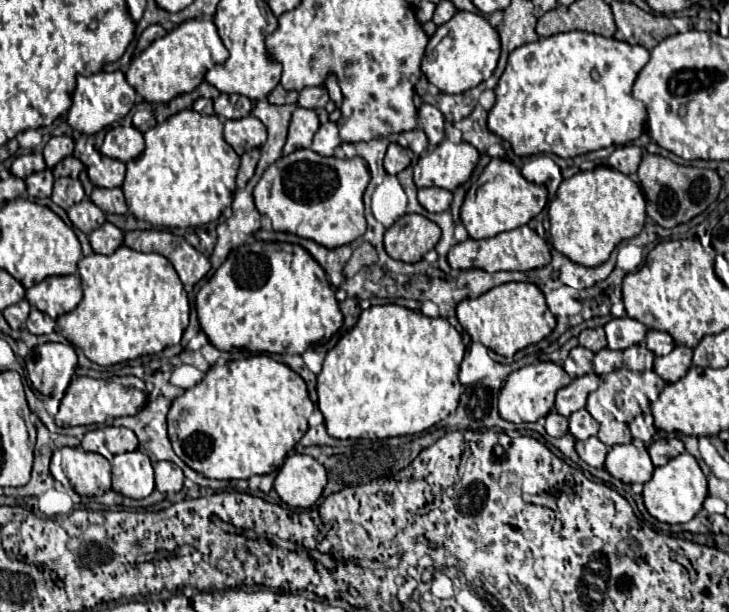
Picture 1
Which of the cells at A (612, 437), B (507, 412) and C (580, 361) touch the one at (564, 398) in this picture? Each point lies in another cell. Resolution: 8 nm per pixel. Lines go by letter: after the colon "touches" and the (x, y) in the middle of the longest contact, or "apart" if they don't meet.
A: apart
B: touches (558, 391)
C: touches (582, 375)

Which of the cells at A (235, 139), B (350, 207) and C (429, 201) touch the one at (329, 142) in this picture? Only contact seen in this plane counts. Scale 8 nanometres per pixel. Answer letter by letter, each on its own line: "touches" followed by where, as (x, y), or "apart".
A: apart
B: touches (321, 154)
C: apart

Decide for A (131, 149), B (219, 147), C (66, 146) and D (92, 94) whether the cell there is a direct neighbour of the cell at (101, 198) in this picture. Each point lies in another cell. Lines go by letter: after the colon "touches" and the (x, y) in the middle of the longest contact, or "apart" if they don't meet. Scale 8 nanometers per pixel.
A: apart
B: touches (125, 199)
C: apart
D: apart

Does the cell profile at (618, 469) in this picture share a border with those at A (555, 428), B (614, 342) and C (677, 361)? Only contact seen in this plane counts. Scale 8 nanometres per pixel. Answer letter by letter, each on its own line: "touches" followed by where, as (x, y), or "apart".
A: apart
B: apart
C: apart

